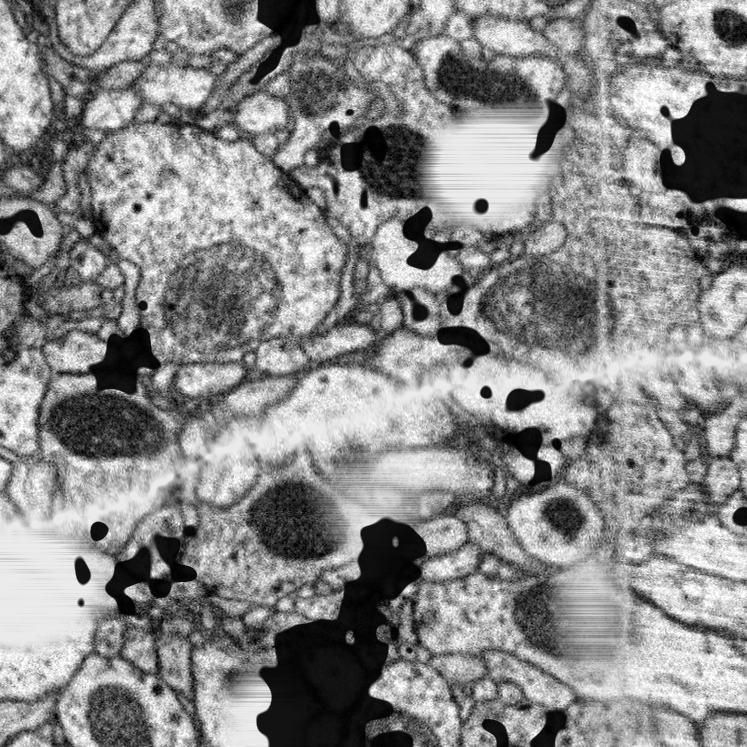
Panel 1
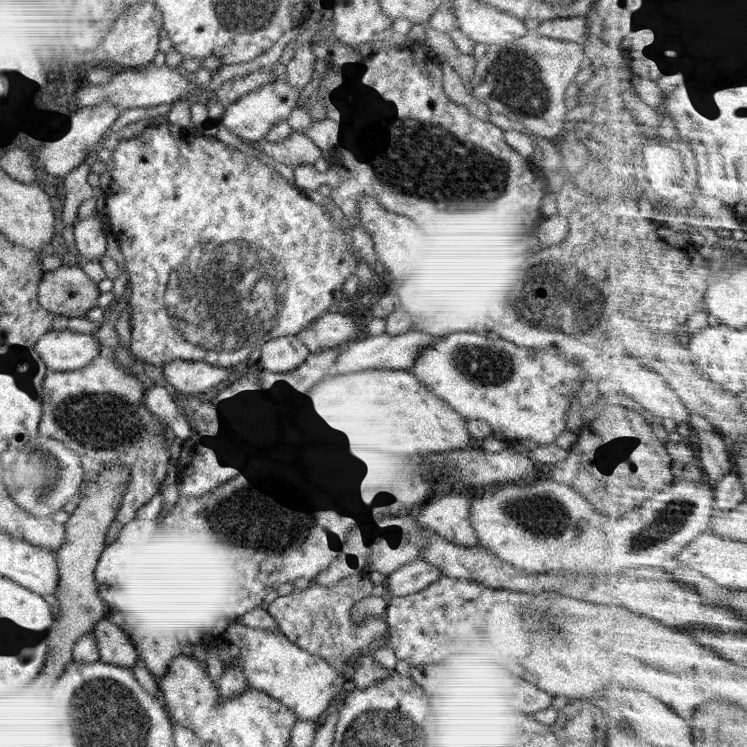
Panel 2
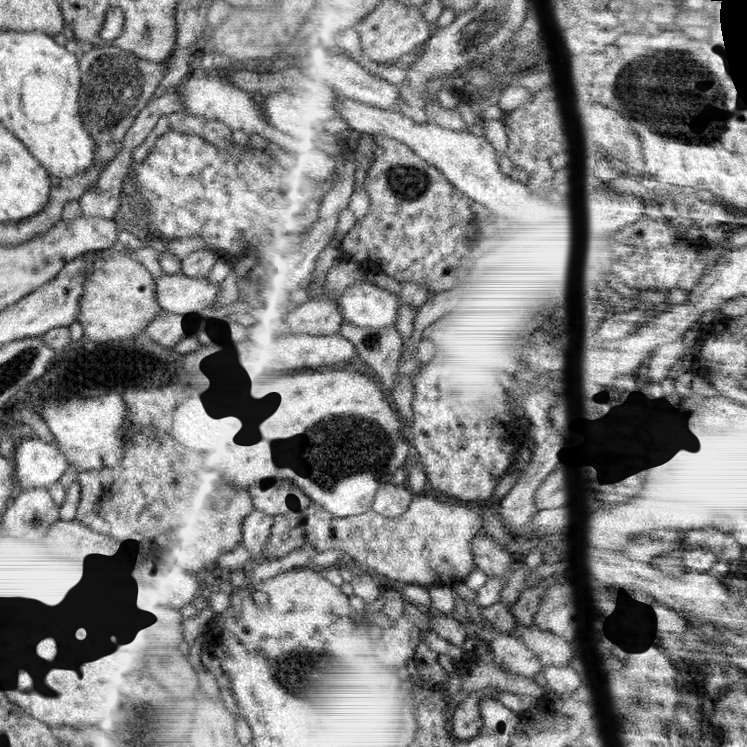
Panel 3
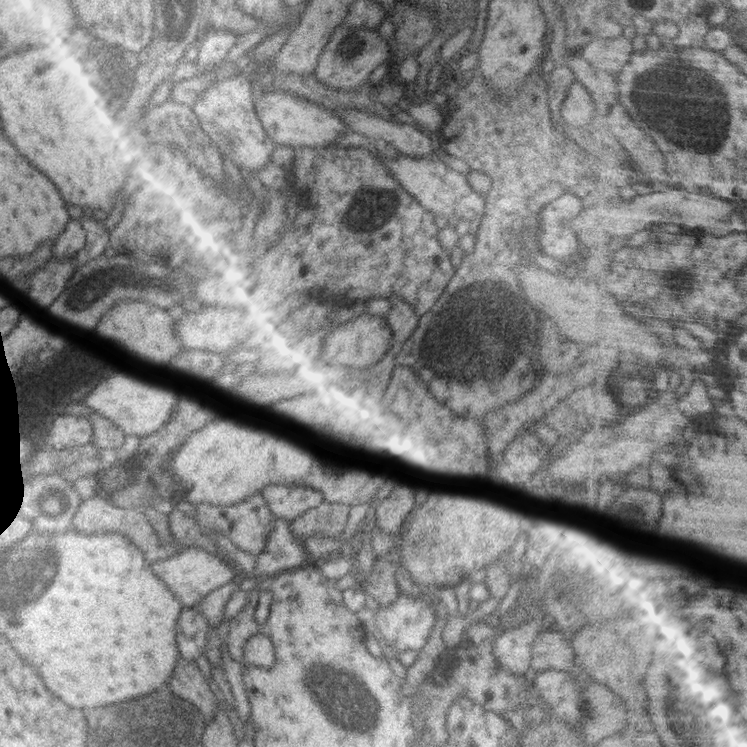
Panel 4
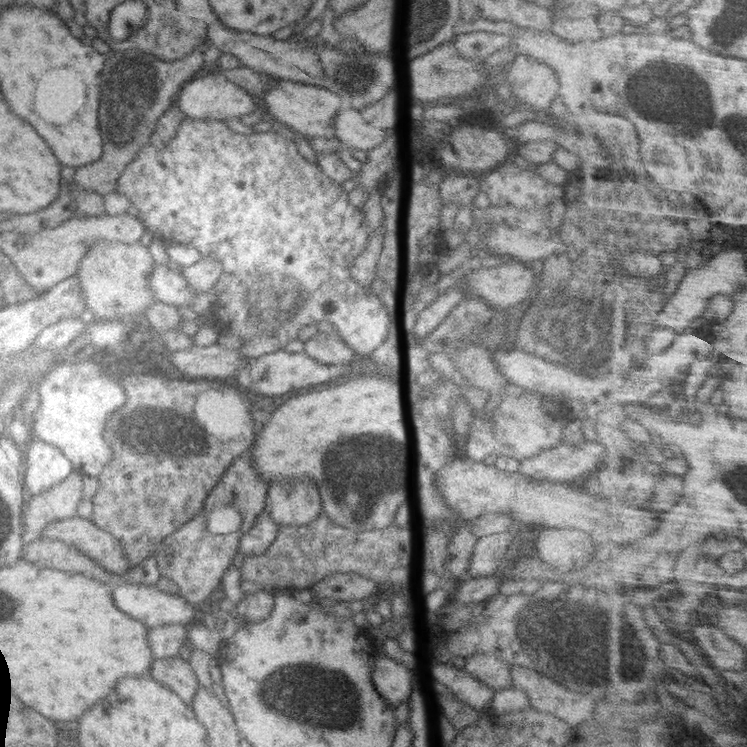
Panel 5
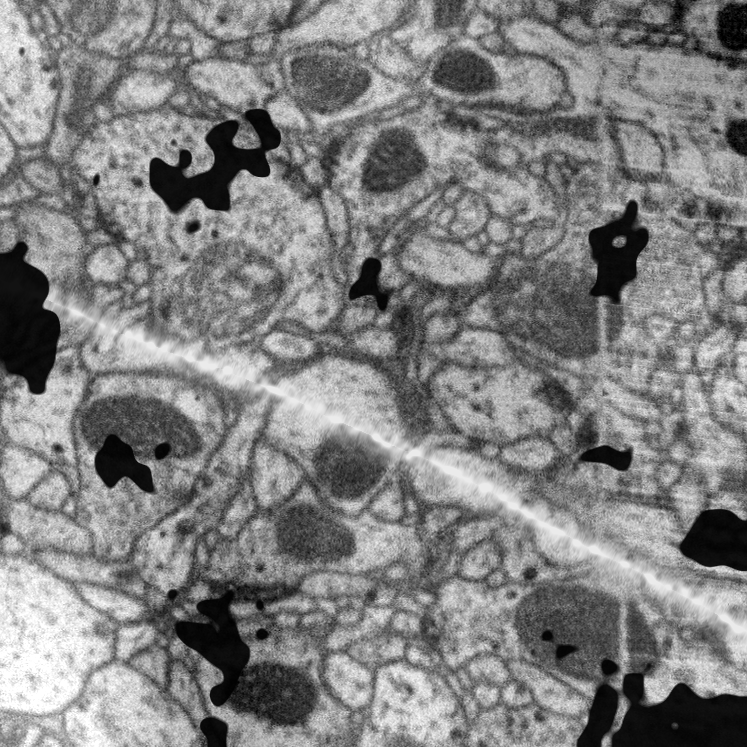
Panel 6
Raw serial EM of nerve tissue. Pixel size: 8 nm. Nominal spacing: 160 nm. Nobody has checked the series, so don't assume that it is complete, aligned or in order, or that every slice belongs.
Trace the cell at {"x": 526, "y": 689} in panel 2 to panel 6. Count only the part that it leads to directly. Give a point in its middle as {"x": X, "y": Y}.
{"x": 548, "y": 693}

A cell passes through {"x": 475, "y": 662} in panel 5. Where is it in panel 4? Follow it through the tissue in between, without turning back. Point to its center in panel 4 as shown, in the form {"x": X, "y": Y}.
{"x": 551, "y": 651}

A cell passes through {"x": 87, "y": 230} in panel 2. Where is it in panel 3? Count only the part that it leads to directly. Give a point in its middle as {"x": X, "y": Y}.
{"x": 176, "y": 294}

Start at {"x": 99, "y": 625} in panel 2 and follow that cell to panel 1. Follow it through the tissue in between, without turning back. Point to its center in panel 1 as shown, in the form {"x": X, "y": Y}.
{"x": 140, "y": 647}

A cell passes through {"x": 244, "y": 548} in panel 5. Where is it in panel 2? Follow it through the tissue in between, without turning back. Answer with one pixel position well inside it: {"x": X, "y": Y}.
{"x": 209, "y": 458}

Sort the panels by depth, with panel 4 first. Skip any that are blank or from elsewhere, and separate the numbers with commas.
4, 3, 5, 6, 1, 2

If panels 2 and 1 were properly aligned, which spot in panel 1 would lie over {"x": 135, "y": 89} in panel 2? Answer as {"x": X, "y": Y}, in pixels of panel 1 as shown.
{"x": 123, "y": 92}

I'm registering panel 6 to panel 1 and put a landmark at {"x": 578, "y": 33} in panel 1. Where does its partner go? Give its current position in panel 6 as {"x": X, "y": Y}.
{"x": 580, "y": 25}

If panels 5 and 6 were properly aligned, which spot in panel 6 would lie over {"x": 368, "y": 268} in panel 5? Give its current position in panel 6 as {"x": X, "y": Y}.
{"x": 326, "y": 255}

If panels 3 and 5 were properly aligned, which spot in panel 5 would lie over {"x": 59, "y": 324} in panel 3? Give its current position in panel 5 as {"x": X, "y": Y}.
{"x": 82, "y": 323}

